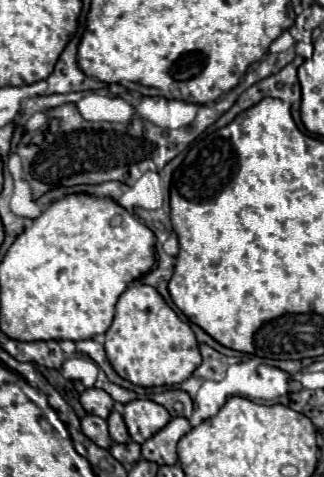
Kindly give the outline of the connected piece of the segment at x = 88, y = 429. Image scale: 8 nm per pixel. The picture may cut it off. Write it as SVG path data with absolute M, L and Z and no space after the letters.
M86 414L82 420L80 420L80 428L82 432L92 440L96 442L100 448L110 448L112 444L112 438L108 434L108 426L106 426L106 420L94 416L94 414Z

